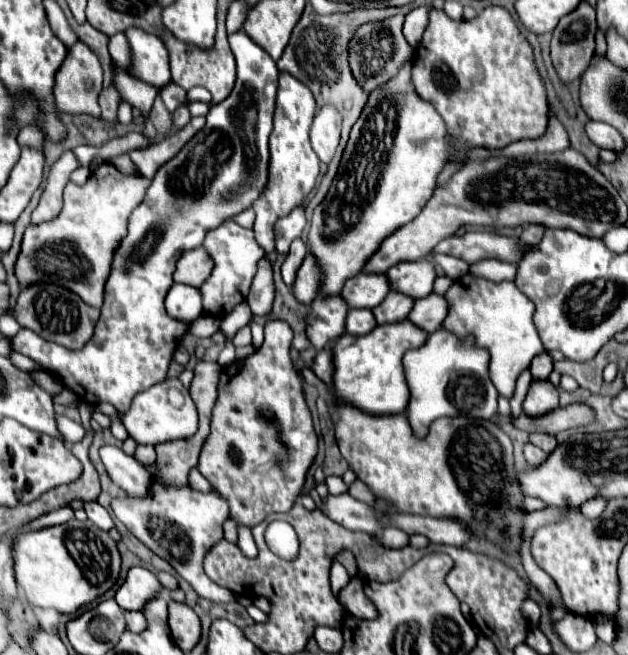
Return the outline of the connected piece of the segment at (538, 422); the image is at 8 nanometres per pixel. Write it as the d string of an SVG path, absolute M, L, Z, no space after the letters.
M569 404L563 408L559 406L557 410L551 410L541 418L529 418L527 414L521 414L519 418L511 420L511 424L519 430L545 432L545 434L557 434L561 430L583 426L589 422L593 422L593 412L589 406L583 406L583 404Z

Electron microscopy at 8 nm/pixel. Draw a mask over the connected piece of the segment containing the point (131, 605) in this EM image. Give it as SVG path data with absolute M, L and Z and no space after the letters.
M135 566L129 570L125 584L117 590L115 600L123 610L143 610L149 600L161 594L161 590L163 586L151 570Z

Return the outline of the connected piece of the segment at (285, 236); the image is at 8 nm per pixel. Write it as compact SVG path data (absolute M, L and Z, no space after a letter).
M301 206L295 208L289 216L279 218L275 222L273 232L275 232L275 250L277 250L277 254L287 254L289 252L291 242L301 236L305 224L307 224L307 220L305 220L305 212L303 212Z

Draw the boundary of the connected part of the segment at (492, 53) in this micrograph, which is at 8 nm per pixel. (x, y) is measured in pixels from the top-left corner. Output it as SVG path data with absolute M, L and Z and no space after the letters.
M487 6L473 20L451 20L441 10L429 10L429 24L415 48L413 86L421 94L421 100L433 104L445 120L451 140L449 160L455 164L463 164L475 148L501 150L519 140L541 138L547 130L549 106L545 82L537 70L533 48L503 6Z

